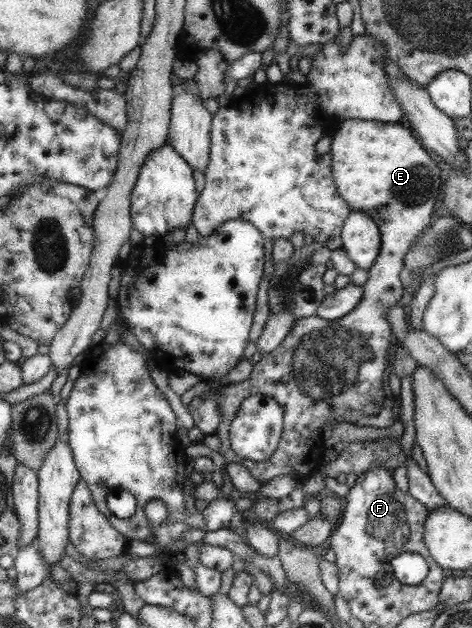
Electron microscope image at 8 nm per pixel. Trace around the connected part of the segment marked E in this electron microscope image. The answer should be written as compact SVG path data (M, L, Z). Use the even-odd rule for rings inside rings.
M345 119L339 124L336 132L331 137L329 153L332 157L334 182L337 182L337 193L344 202L354 211L362 211L370 215L380 228L381 248L373 265L367 270L368 277L362 290L364 291L358 304L342 318L326 320L316 316L297 318L293 329L286 334L285 340L277 349L268 355L262 355L258 362L252 365L252 372L246 380L236 384L227 384L218 398L218 407L221 408L221 422L213 433L220 442L218 453L222 456L225 465L230 463L246 467L250 475L260 485L264 485L278 475L288 475L297 480L306 480L310 472L320 466L322 454L302 454L302 440L311 438L311 448L321 448L322 426L327 422L342 422L346 420L344 411L354 411L364 416L376 416L383 408L384 390L382 378L386 368L386 354L390 343L390 324L387 310L392 308L402 296L400 283L400 270L404 267L404 256L409 250L414 238L419 236L424 226L430 220L430 212L434 208L436 196L440 192L440 174L438 166L420 146L419 140L412 136L404 124L384 124L384 122L367 121L366 119ZM251 395L263 395L272 398L283 412L283 431L277 444L277 449L270 454L270 459L256 463L240 458L234 454L229 444L229 424L241 406L242 400Z

